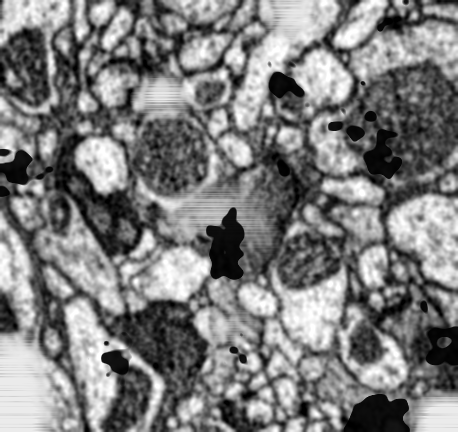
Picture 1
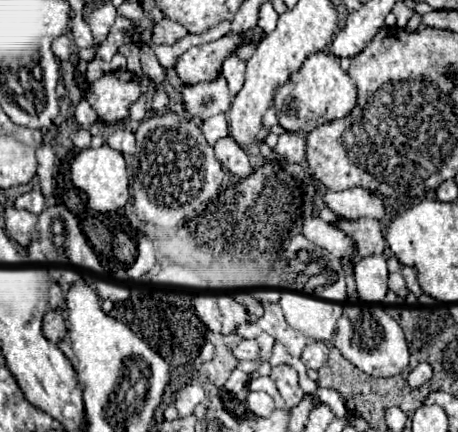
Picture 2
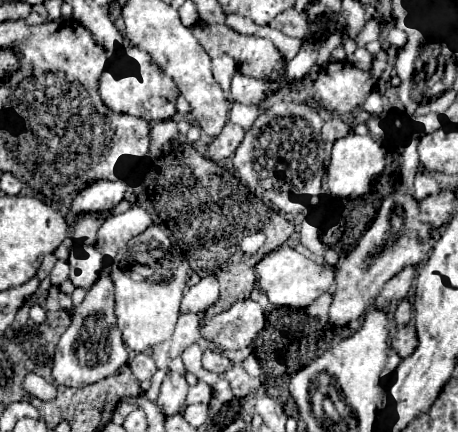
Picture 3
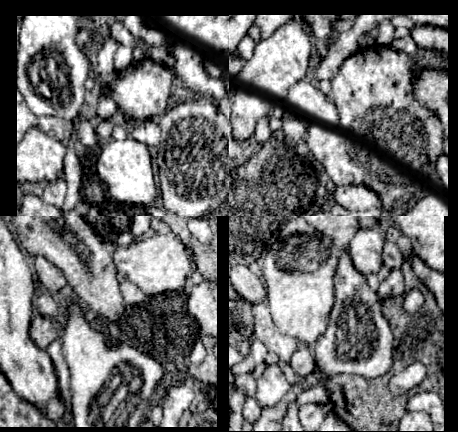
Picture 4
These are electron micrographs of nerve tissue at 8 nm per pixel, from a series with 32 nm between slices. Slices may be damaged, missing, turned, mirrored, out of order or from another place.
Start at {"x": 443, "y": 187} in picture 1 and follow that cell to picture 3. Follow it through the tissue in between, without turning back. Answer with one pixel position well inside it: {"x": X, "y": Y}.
{"x": 8, "y": 184}

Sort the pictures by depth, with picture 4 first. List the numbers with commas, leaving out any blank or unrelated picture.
4, 3, 2, 1

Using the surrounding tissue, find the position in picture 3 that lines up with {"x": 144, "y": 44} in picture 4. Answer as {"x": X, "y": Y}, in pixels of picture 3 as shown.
{"x": 343, "y": 47}

